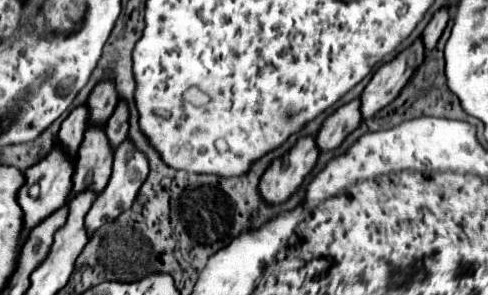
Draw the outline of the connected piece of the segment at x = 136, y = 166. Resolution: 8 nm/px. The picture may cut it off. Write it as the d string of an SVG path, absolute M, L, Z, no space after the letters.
M127 138L125 142L121 142L121 146L117 146L115 150L115 158L113 158L113 174L111 174L111 180L109 184L105 186L105 190L97 196L97 200L93 202L91 210L87 212L87 218L85 218L85 224L87 224L87 234L91 236L97 228L101 228L103 224L115 220L123 210L129 210L129 206L133 204L141 184L145 182L149 174L149 160L145 154L141 154L133 142Z

